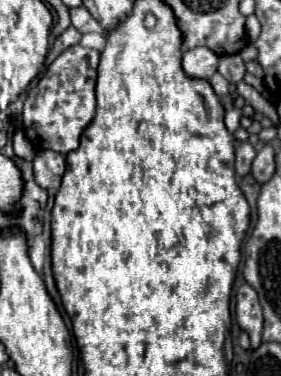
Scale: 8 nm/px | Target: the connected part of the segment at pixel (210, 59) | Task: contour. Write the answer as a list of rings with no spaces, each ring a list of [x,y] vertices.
[[[195,47],[183,53],[183,71],[193,79],[209,79],[217,71],[219,57],[207,47]]]

